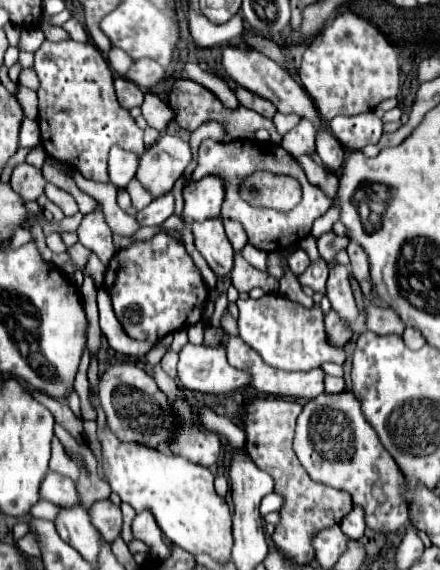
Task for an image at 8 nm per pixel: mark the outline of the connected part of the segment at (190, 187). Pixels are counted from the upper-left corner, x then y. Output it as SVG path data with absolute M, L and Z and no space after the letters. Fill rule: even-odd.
M205 177L201 181L189 181L183 187L183 223L207 221L219 217L219 209L225 197L225 187L219 177Z

